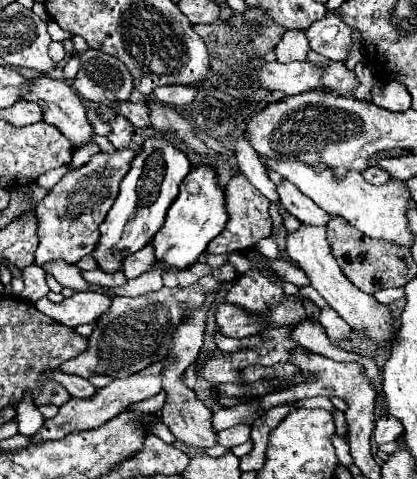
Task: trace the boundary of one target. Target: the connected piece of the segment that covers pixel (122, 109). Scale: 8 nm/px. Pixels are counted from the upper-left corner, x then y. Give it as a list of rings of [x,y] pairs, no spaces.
[[[117,101],[113,107],[111,107],[111,111],[115,113],[115,115],[123,115],[125,119],[129,119],[135,127],[149,127],[151,123],[149,123],[149,109],[147,109],[147,105],[145,103],[141,103],[141,105],[137,105],[137,103],[131,103],[131,101]]]

